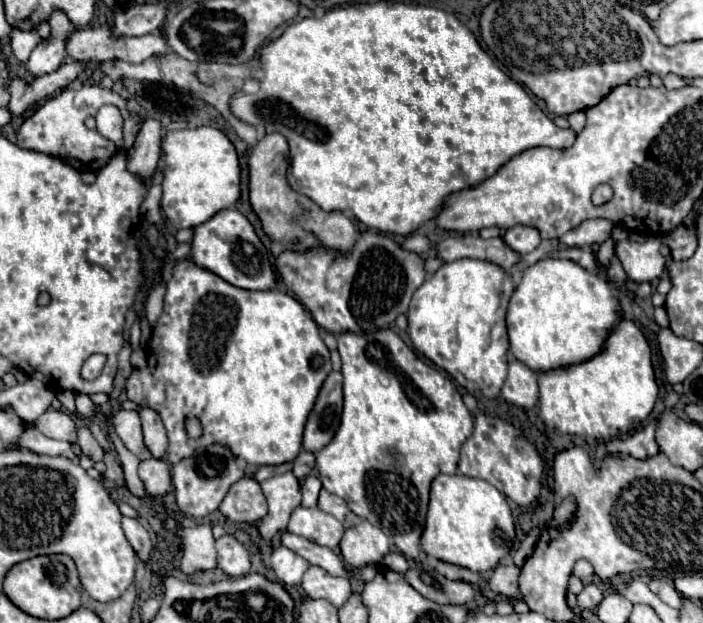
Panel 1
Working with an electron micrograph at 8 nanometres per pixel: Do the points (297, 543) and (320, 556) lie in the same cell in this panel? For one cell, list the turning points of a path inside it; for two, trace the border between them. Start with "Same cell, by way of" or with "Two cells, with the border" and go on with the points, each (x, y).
Same cell, by way of (316, 550)

